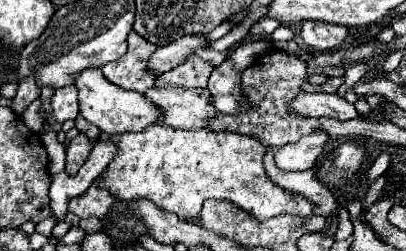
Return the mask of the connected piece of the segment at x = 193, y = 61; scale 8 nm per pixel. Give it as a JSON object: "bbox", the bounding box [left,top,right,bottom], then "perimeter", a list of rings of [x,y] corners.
{"bbox":[155,57,213,89],"perimeter":[[[191,57],[185,63],[181,63],[179,67],[171,69],[167,73],[161,73],[155,79],[155,87],[177,85],[177,87],[185,87],[185,89],[189,89],[189,87],[205,89],[211,71],[213,71],[211,63],[207,63],[203,59],[197,59],[197,57]]]}

